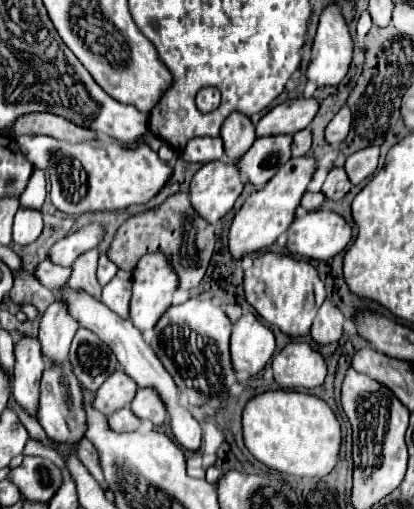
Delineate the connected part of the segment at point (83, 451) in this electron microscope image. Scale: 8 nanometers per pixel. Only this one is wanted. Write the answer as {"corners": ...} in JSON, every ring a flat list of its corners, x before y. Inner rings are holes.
{"corners":[[84,439,84,441,80,441,80,445,76,447,76,453,78,453,78,459,86,465,86,469,92,473,92,477,102,485,102,489,108,489,106,487,106,479,104,479,104,475,102,475,102,469,98,467,98,451,94,451,94,445,88,441,88,439]]}

